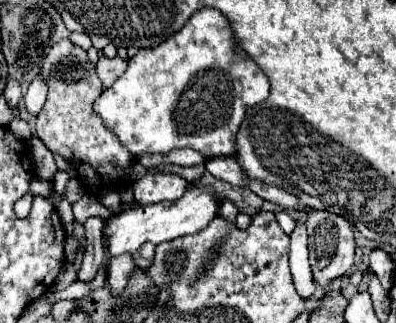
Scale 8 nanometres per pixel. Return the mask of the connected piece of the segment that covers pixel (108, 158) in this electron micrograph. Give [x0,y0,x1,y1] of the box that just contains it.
[36,40,134,192]

